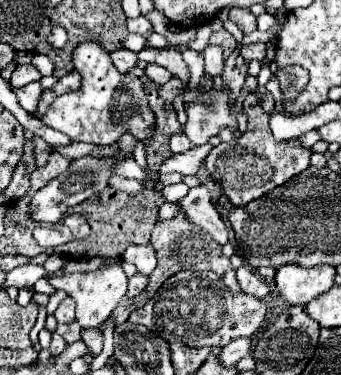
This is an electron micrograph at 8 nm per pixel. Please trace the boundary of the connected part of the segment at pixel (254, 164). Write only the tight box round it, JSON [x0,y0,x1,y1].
[204,93,312,207]

